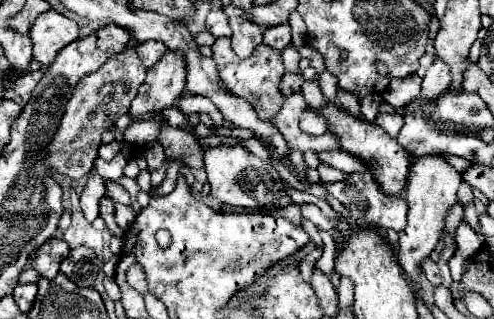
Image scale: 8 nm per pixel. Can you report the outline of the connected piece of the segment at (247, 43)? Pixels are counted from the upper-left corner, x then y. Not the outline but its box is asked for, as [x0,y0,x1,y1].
[230,16,262,58]

